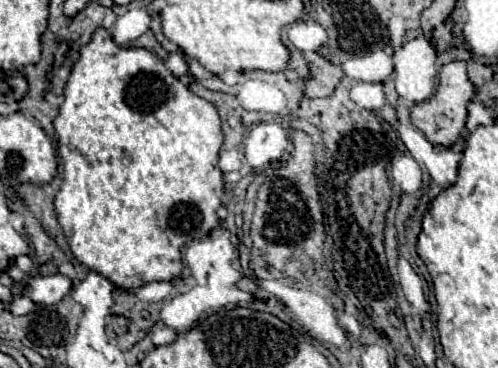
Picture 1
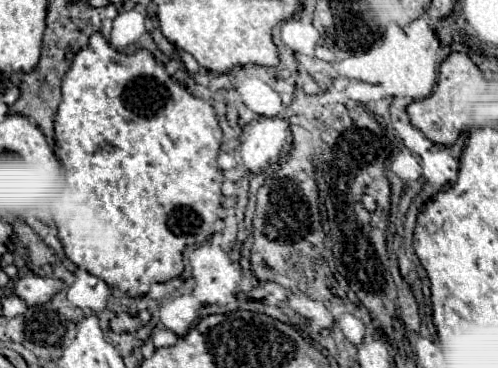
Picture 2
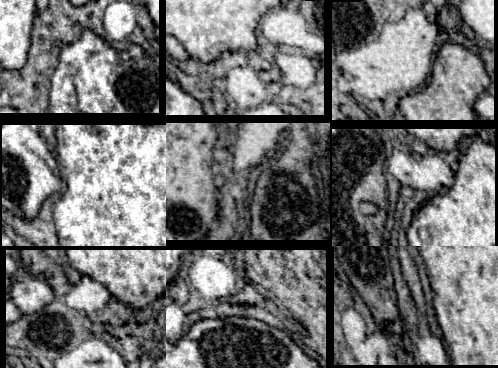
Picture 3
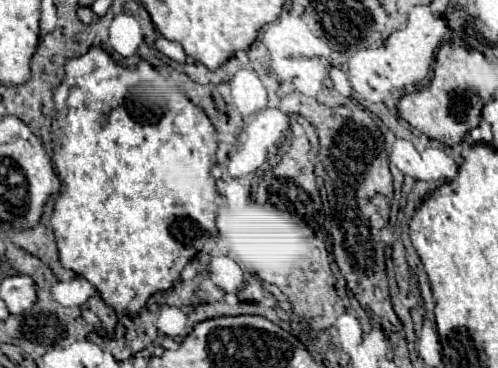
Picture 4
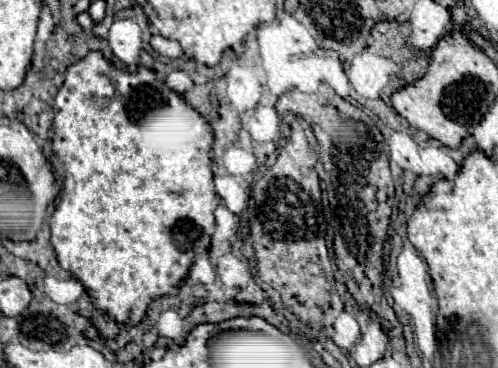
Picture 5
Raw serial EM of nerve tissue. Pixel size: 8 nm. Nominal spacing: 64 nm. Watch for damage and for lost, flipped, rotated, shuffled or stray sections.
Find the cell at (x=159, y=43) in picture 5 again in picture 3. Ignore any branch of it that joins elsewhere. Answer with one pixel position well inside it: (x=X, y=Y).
(x=172, y=46)

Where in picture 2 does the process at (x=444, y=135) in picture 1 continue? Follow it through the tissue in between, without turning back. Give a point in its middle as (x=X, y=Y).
(x=443, y=116)

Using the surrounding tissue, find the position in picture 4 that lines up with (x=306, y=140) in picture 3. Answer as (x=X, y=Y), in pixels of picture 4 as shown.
(x=309, y=146)

